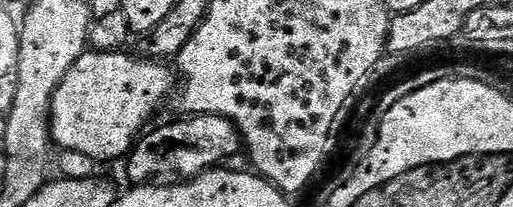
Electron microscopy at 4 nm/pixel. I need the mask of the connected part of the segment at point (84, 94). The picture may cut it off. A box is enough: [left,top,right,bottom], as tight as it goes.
[50,49,176,160]

